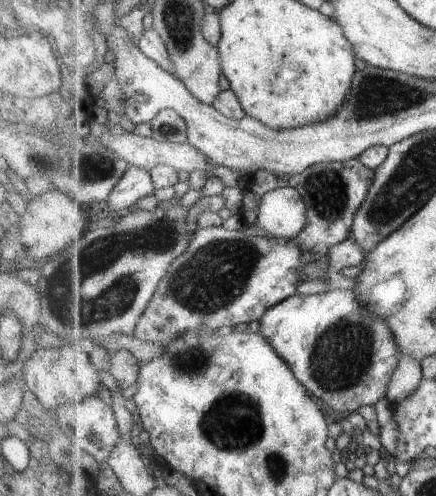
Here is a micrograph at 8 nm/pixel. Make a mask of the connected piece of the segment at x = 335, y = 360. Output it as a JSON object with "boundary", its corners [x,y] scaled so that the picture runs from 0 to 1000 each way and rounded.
{"boundary":[[[771,585],[757,591],[725,591],[718,595],[674,595],[651,609],[635,613],[628,621],[622,621],[596,647],[596,669],[647,716],[647,722],[665,736],[665,742],[672,742],[683,766],[690,766],[693,774],[700,774],[702,782],[711,790],[718,790],[725,802],[739,806],[739,810],[757,819],[759,825],[789,833],[789,837],[814,833],[817,827],[826,827],[826,819],[839,819],[839,815],[858,819],[867,806],[888,802],[885,794],[890,794],[890,786],[894,786],[899,754],[904,754],[904,750],[913,746],[913,738],[917,738],[917,710],[911,700],[911,681],[892,649],[876,649],[876,641],[881,639],[862,641],[865,631],[858,631],[853,623],[844,623],[849,625],[849,629],[844,629],[839,621],[837,611],[812,585]]]}

